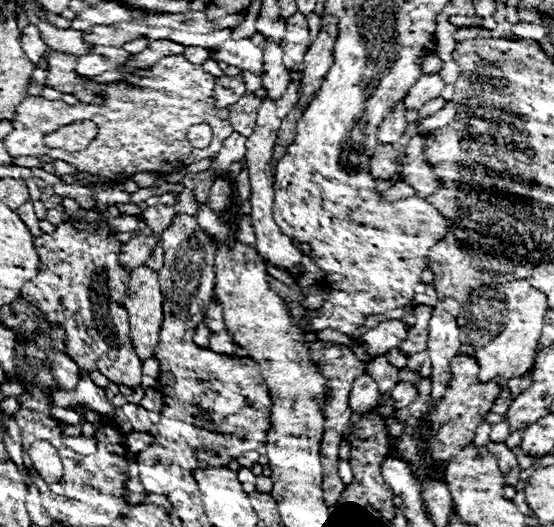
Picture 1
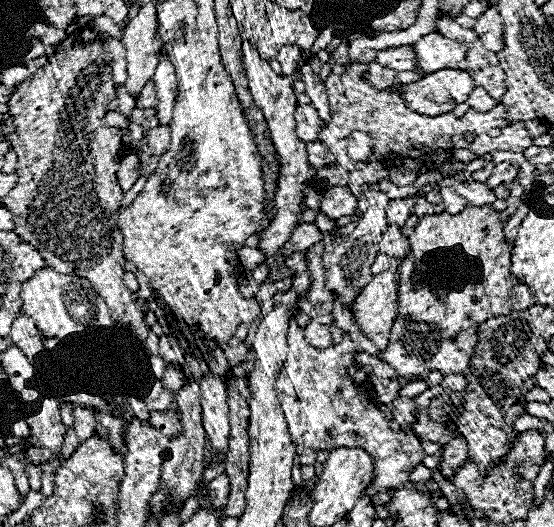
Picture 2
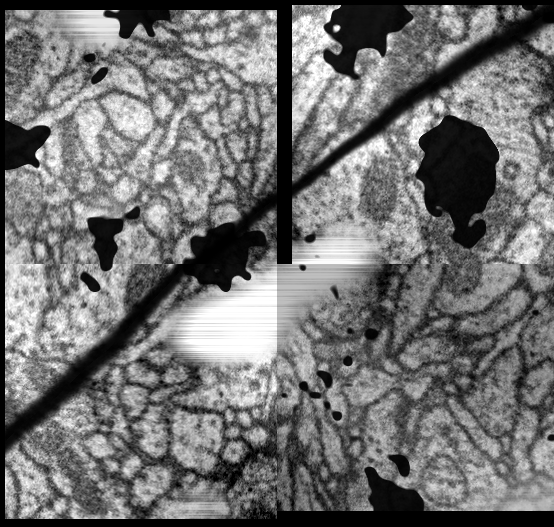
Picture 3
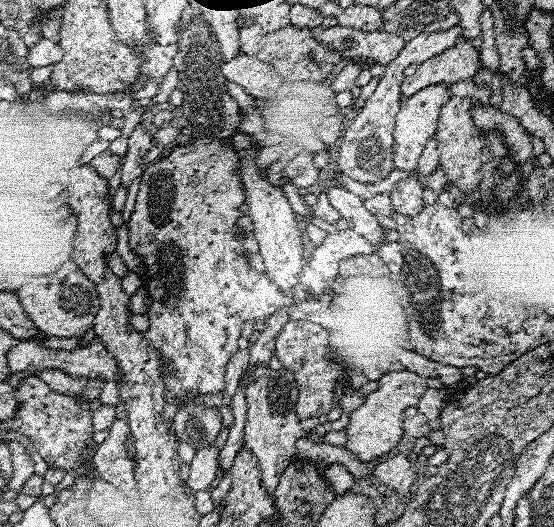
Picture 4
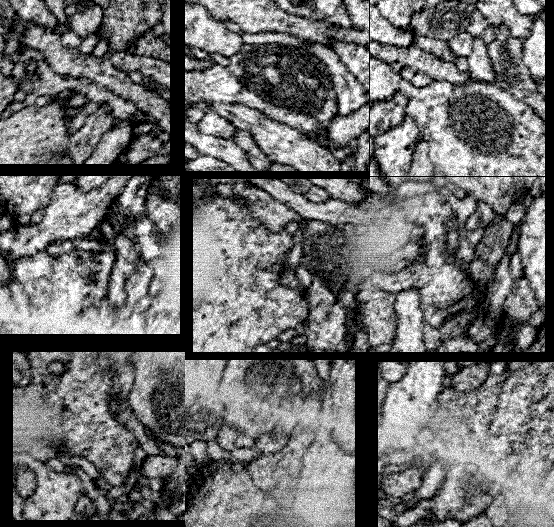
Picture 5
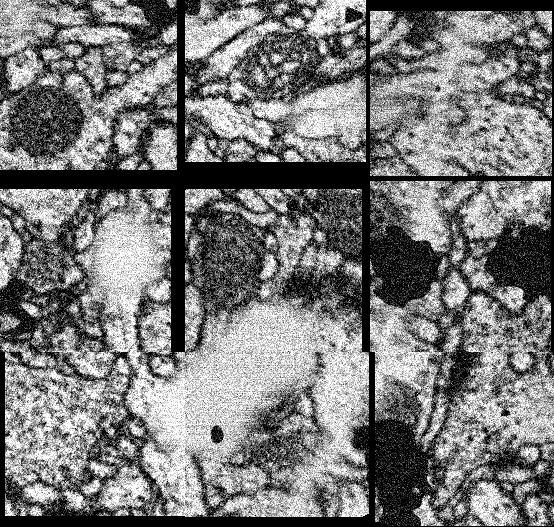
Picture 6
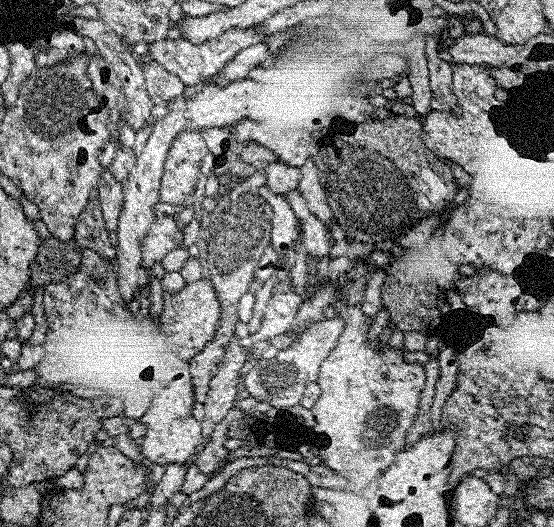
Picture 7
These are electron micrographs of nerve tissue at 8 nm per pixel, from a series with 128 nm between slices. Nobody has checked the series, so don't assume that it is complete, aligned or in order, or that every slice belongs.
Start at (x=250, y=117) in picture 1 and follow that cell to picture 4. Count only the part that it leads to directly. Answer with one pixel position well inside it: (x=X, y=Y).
(x=330, y=131)

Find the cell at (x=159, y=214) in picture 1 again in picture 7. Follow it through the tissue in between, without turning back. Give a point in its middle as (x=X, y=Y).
(x=138, y=106)

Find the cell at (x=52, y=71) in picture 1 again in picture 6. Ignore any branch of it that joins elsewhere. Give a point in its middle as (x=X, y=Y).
(x=165, y=144)

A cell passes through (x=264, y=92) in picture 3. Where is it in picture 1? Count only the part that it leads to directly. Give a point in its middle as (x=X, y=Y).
(x=240, y=53)

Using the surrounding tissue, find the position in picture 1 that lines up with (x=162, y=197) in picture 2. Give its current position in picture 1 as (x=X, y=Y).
(x=372, y=205)

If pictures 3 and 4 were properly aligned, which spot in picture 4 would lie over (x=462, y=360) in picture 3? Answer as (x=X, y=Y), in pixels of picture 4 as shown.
(x=77, y=385)

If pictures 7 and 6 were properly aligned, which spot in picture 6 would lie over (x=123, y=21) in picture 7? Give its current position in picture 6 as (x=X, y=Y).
(x=111, y=44)

